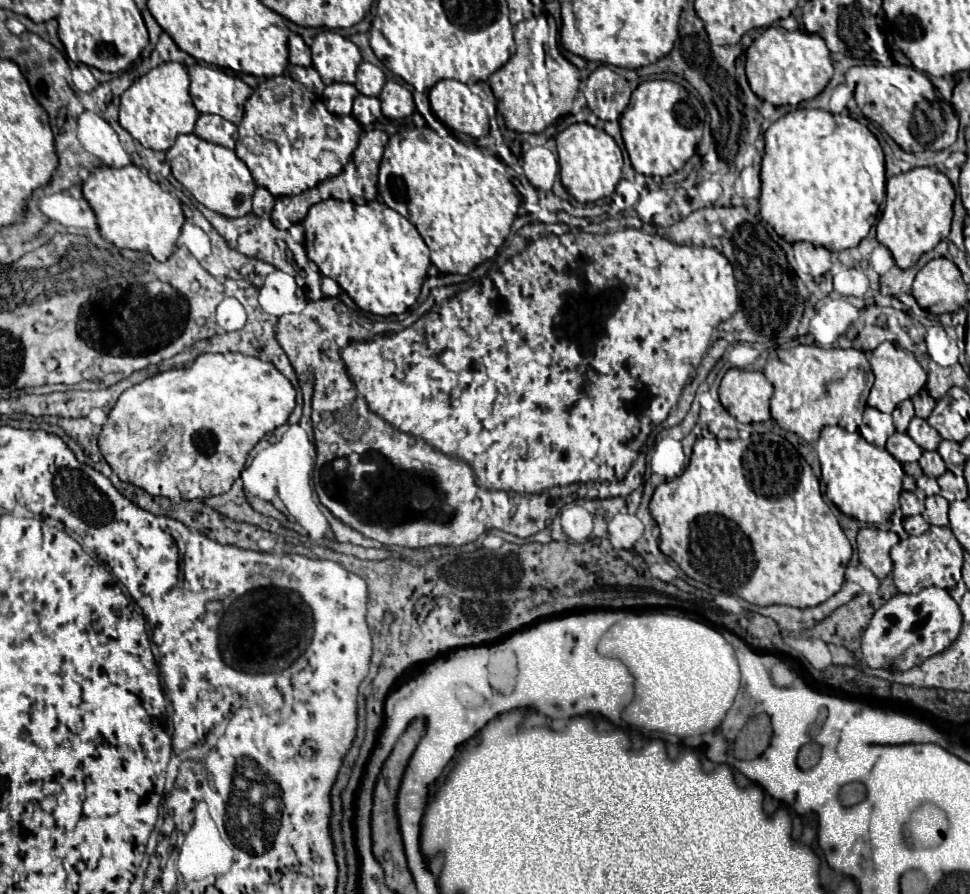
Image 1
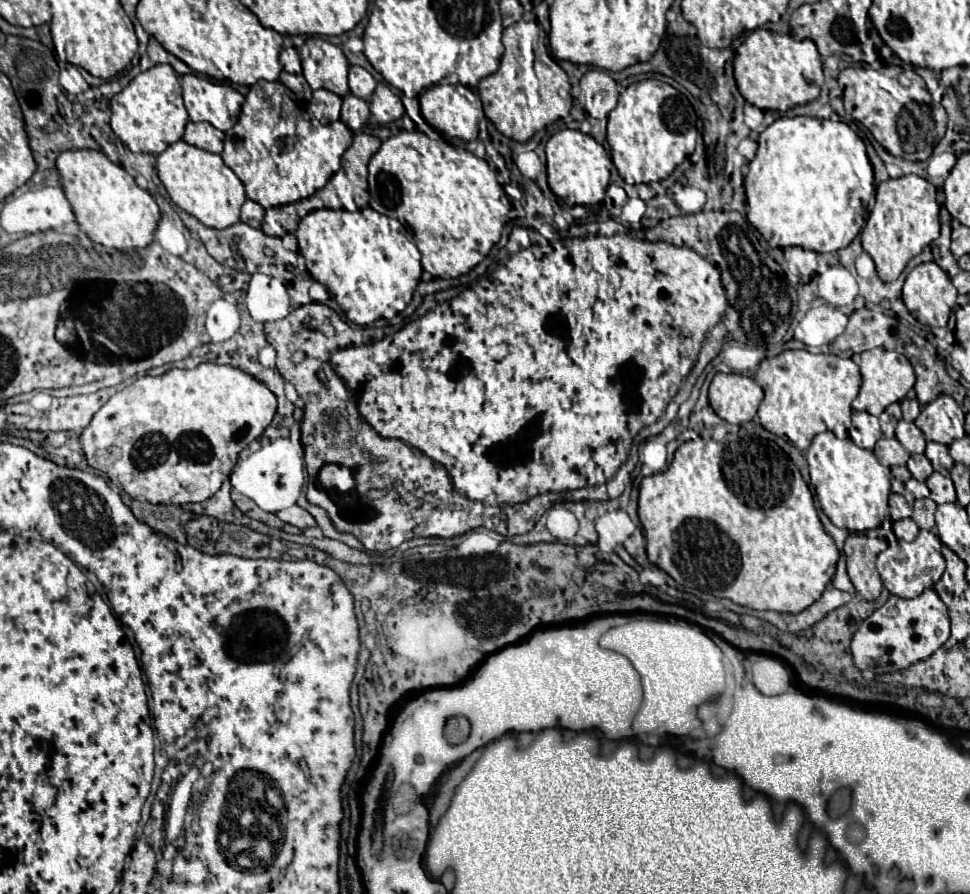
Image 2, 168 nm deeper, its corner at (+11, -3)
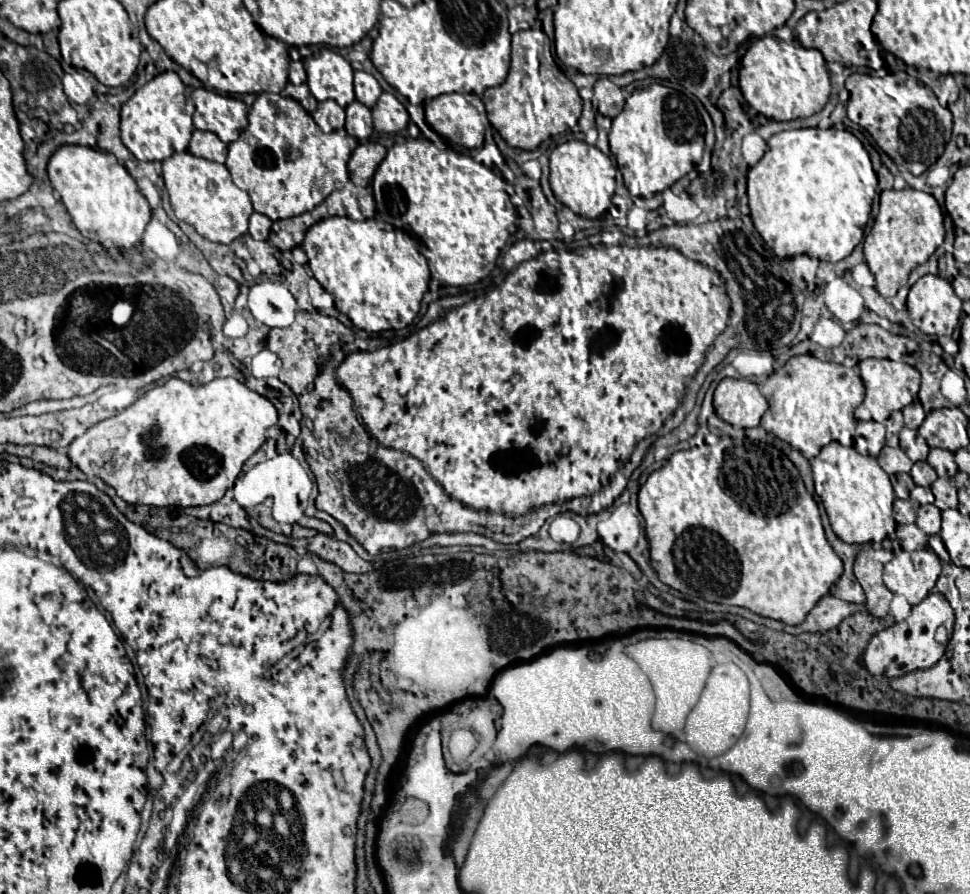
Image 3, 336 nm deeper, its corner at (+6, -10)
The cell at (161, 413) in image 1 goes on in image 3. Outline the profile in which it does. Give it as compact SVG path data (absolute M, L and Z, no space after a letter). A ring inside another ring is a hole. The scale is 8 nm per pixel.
M176 376L154 386L132 406L98 422L66 448L68 460L86 476L96 476L116 490L128 504L148 506L208 506L234 486L242 464L264 444L266 430L276 426L274 404L246 388L236 378L214 378L204 386L192 386Z

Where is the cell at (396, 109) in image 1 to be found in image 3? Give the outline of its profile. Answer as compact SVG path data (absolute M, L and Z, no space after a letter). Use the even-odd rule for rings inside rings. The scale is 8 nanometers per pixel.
M382 92L376 106L372 108L372 116L374 116L374 128L378 132L388 132L388 134L400 132L402 128L406 128L410 120L406 108L396 100L396 96L388 92Z

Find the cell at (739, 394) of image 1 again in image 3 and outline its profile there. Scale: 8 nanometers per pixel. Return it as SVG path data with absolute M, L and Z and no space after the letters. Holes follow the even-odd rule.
M724 378L714 392L714 410L734 428L754 428L768 410L768 402L754 382Z

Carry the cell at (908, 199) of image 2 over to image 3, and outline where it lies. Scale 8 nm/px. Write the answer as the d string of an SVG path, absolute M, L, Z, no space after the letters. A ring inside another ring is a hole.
M914 188L884 190L880 194L880 212L874 220L870 234L864 238L864 258L876 278L880 296L894 296L906 282L908 274L924 264L944 240L942 210L932 194Z

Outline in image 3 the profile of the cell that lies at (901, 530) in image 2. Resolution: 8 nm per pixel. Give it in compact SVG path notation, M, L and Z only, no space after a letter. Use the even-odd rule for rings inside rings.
M898 524L896 526L896 536L902 544L904 550L914 552L914 550L922 550L928 544L928 536L916 526L916 524Z

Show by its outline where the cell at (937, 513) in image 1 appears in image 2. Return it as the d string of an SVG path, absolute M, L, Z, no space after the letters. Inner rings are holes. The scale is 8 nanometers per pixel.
M917 499L913 503L913 515L911 519L917 523L919 529L931 529L935 527L935 501L931 499Z

